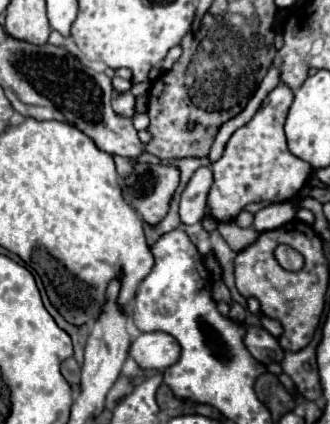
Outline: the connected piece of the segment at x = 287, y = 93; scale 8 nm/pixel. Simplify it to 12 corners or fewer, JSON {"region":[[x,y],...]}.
{"region":[[278,84],[210,168],[208,206],[230,222],[250,202],[294,200],[312,174],[284,136]]}

